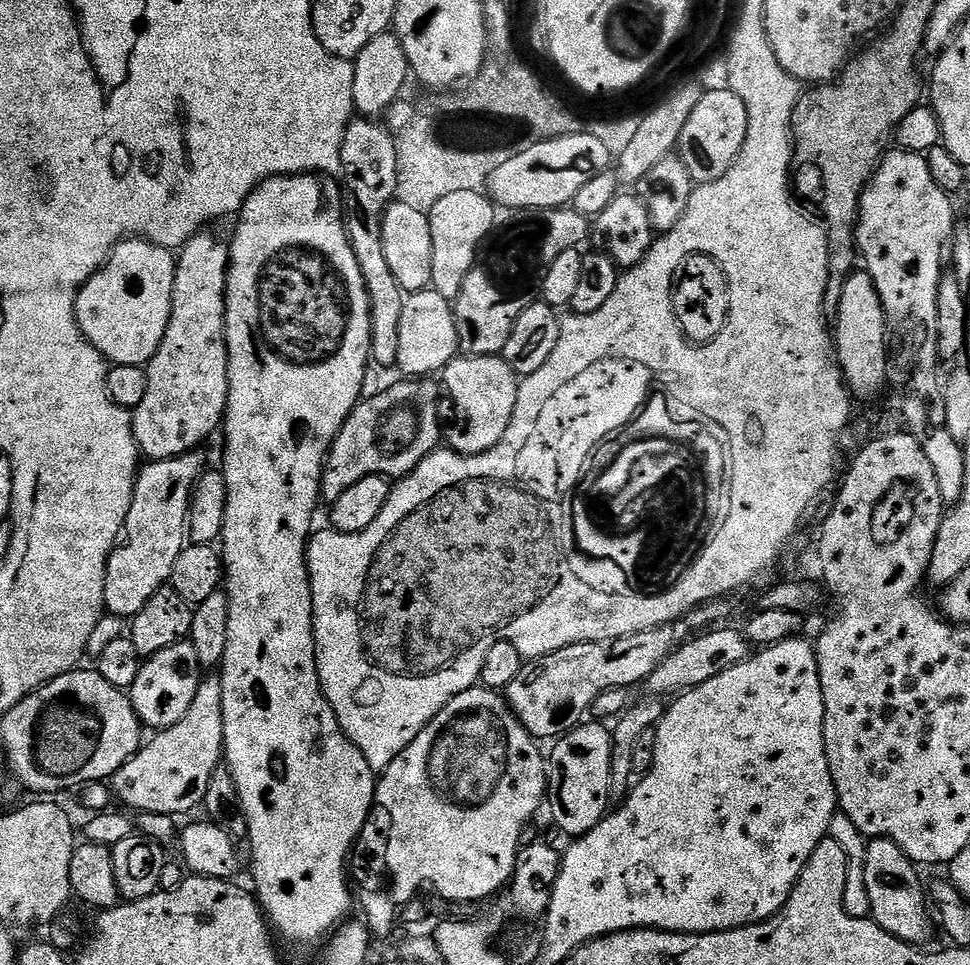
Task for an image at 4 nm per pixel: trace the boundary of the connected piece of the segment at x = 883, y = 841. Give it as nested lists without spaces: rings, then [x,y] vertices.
[[[877,836],[867,841],[868,849],[864,855],[866,874],[866,894],[869,895],[871,919],[882,926],[887,933],[894,934],[913,946],[923,945],[932,930],[926,912],[924,890],[919,881],[917,865],[886,836]]]

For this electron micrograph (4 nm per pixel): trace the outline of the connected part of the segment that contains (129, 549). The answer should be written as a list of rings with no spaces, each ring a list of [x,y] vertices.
[[[197,450],[169,460],[153,460],[137,472],[134,498],[130,502],[130,514],[126,514],[122,539],[110,554],[106,566],[104,607],[111,615],[136,616],[138,610],[171,581],[174,562],[178,562],[178,554],[186,547],[192,494],[196,491],[197,480],[206,471],[202,453]]]

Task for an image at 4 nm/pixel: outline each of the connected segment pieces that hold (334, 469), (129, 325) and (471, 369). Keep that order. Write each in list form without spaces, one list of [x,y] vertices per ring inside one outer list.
[[[404,378],[401,381],[389,388],[387,385],[376,397],[361,399],[346,418],[324,459],[320,495],[325,501],[342,498],[354,482],[362,482],[367,476],[403,478],[416,469],[422,458],[441,447],[441,385],[432,378]]]
[[[125,238],[108,260],[81,286],[76,296],[76,321],[82,334],[103,354],[109,365],[146,366],[154,358],[172,313],[177,257],[171,251],[143,238]]]
[[[460,354],[444,368],[442,384],[446,389],[447,399],[449,396],[456,407],[456,428],[460,431],[452,432],[449,436],[447,433],[447,447],[451,451],[459,452],[461,456],[477,456],[490,450],[504,437],[506,426],[510,426],[520,389],[516,372],[504,361],[503,355]]]

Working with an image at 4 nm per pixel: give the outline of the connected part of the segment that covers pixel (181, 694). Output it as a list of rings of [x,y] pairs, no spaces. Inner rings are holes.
[[[190,642],[166,646],[166,650],[158,650],[158,654],[147,657],[130,689],[130,699],[141,725],[145,729],[163,730],[182,722],[198,694],[201,679],[198,654],[194,654],[194,646]]]

